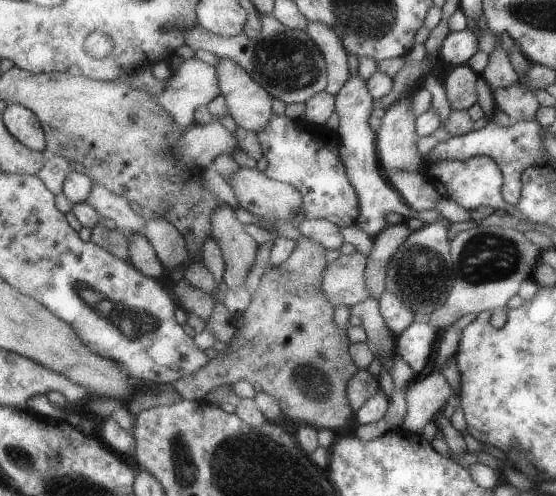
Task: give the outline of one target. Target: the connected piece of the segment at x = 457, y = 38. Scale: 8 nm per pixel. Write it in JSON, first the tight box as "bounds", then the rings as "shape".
{"bounds":[439,27,478,67],"shape":[[[468,27],[465,30],[448,32],[439,49],[439,62],[455,67],[466,64],[466,60],[478,51],[476,33],[475,29]]]}

